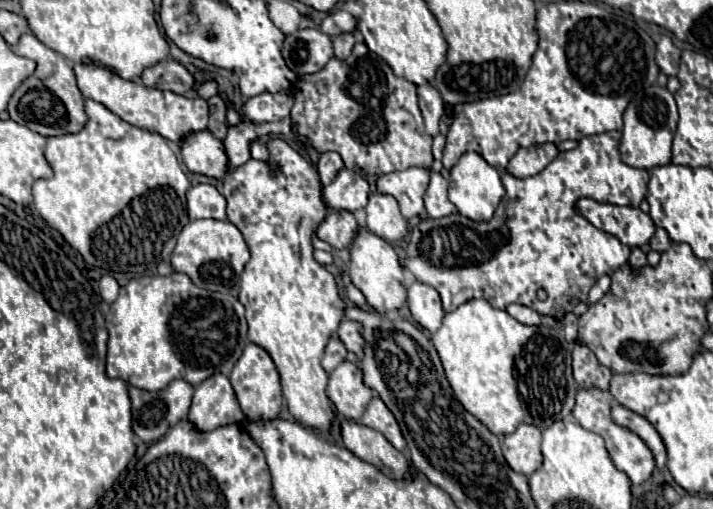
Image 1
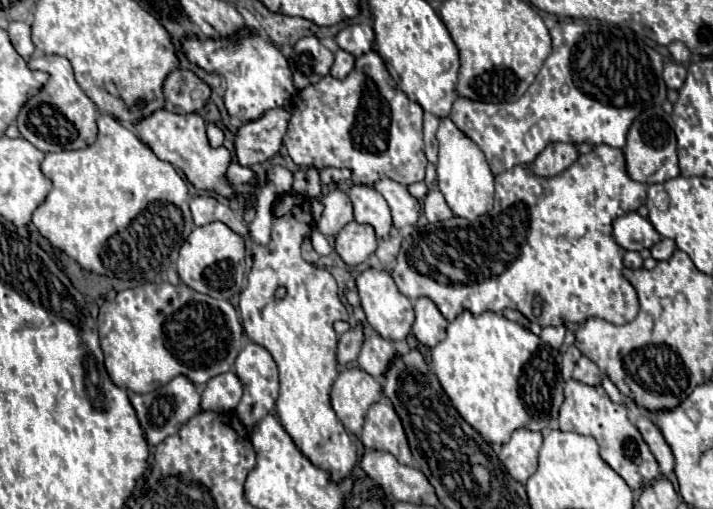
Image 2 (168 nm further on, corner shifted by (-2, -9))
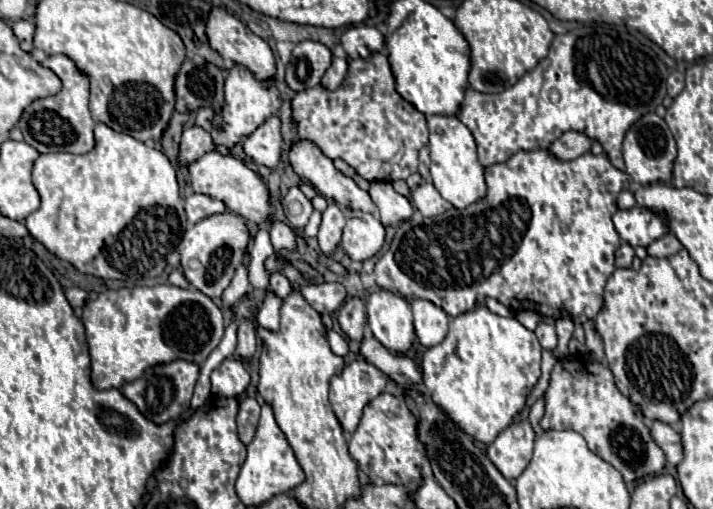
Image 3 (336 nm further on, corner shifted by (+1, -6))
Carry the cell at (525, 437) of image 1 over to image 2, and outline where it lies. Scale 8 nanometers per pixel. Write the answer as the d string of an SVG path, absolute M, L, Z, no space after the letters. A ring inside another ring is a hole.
M517 429L509 443L503 445L499 459L513 479L527 483L529 475L537 471L537 453L541 447L541 433L529 429Z

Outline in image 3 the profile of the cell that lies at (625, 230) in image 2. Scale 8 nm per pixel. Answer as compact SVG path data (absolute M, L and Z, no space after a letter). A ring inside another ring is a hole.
M634 206L630 210L618 210L614 214L614 226L620 238L628 242L632 248L636 246L646 248L654 240L670 232L668 222L660 212L654 212L650 208L640 208L640 206Z

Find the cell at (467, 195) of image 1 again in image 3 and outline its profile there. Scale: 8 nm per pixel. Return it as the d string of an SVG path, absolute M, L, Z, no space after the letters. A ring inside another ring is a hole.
M430 116L428 130L430 130L428 148L432 160L430 173L440 196L460 210L478 202L486 194L486 182L484 182L484 168L478 162L476 144L470 130L456 116Z

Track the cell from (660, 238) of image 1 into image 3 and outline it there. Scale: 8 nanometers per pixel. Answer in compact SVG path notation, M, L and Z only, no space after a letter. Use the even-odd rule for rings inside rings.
M666 234L648 246L648 254L654 258L668 258L682 250L680 240L674 234Z

